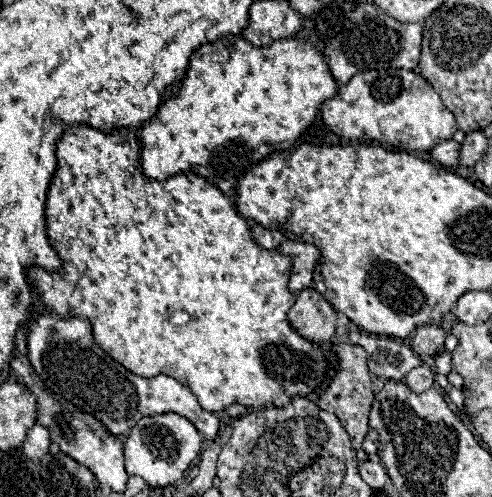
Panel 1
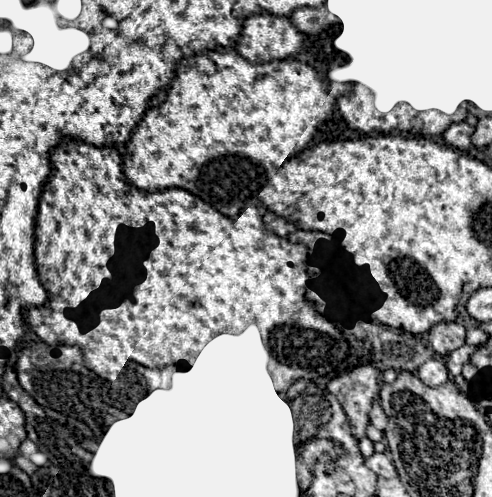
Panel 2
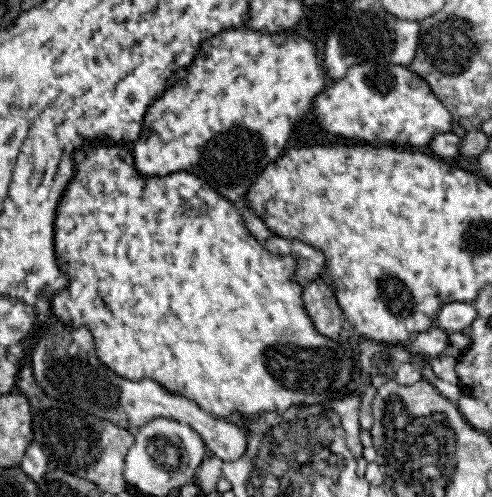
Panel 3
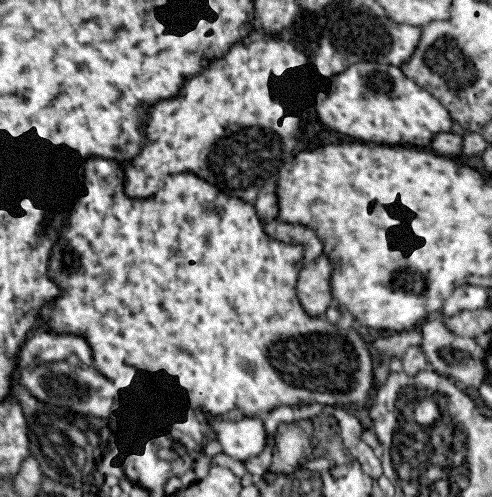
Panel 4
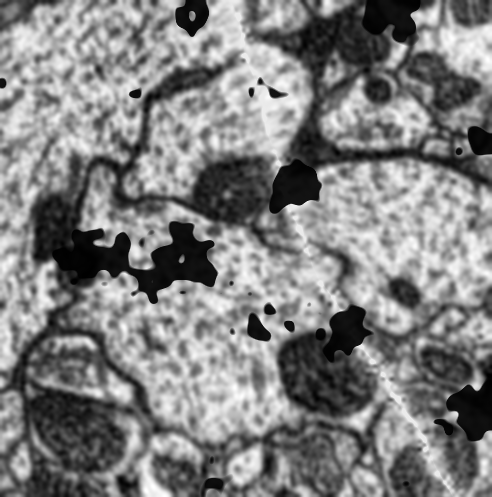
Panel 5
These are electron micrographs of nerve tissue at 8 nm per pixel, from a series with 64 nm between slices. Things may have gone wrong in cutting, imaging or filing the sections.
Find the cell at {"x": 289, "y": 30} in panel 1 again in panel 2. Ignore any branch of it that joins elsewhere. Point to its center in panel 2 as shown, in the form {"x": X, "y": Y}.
{"x": 269, "y": 37}

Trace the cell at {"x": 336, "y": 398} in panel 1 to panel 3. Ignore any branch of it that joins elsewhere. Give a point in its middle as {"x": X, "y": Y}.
{"x": 349, "y": 409}

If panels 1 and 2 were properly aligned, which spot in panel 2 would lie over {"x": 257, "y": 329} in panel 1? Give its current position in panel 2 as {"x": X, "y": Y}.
{"x": 268, "y": 311}

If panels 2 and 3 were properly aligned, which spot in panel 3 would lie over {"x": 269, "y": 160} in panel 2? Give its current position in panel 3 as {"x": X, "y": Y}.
{"x": 267, "y": 132}

